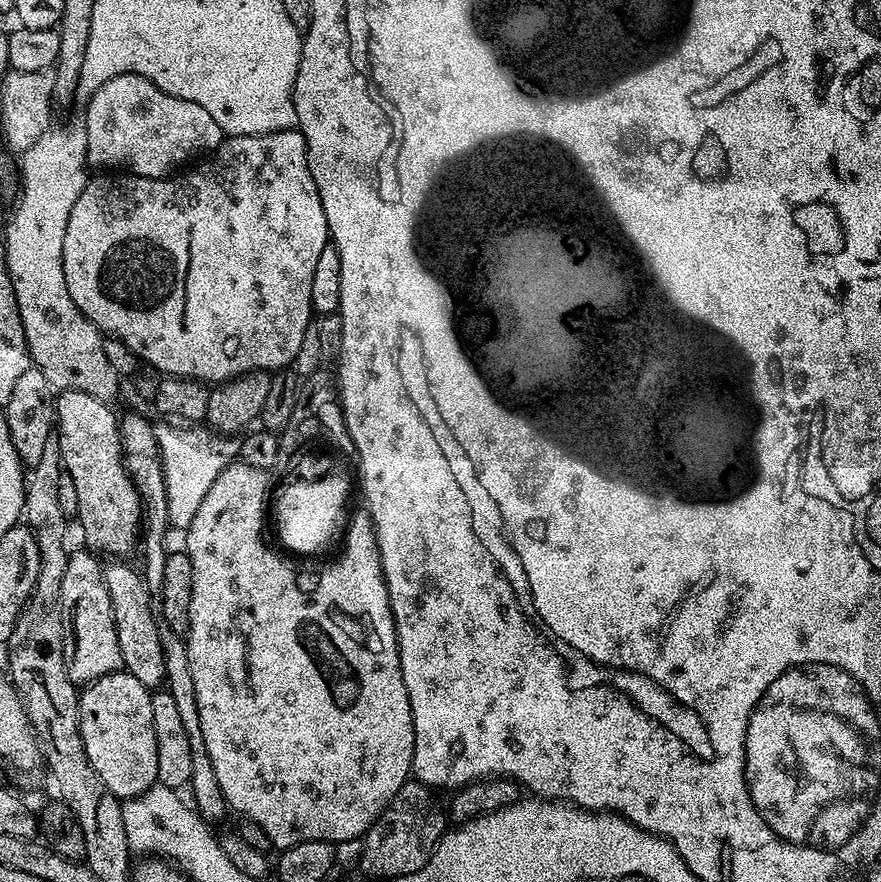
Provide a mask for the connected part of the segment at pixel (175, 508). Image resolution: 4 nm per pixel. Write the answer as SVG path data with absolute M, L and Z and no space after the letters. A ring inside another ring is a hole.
M160 423L164 424L155 425L154 435L160 451L160 465L166 478L168 523L173 529L187 530L194 522L194 514L198 514L198 506L202 506L202 498L206 498L206 490L214 486L214 478L218 478L218 474L222 474L224 467L237 459L240 440L217 434L204 426Z

